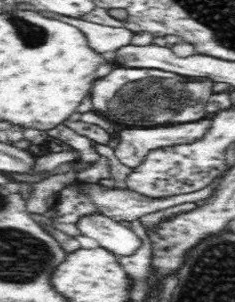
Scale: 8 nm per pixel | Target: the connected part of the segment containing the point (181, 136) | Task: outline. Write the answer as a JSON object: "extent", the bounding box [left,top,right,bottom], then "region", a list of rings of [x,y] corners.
{"extent":[115,118,209,168],"region":[[[209,118],[197,120],[194,123],[174,124],[161,128],[125,128],[119,134],[115,156],[129,168],[139,166],[145,154],[152,150],[175,146],[177,144],[198,141],[205,130],[209,130]]]}

